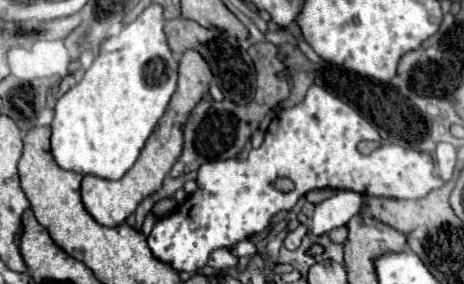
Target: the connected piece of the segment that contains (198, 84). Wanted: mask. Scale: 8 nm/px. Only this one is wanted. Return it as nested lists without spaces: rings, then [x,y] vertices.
[[[185,51],[183,57],[179,59],[179,83],[175,89],[175,95],[171,97],[171,103],[167,105],[167,111],[159,119],[155,131],[147,139],[139,159],[135,165],[117,181],[107,181],[95,175],[85,175],[81,181],[81,201],[87,209],[87,213],[101,225],[105,227],[117,227],[121,225],[135,209],[137,205],[157,189],[161,189],[161,183],[165,175],[171,171],[173,163],[181,155],[183,149],[183,125],[191,113],[191,109],[207,95],[209,91],[209,81],[213,79],[209,65],[197,51]]]

